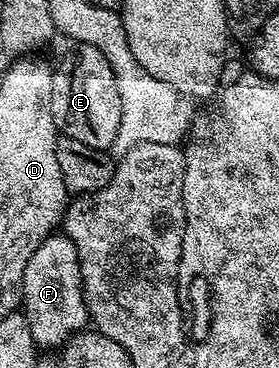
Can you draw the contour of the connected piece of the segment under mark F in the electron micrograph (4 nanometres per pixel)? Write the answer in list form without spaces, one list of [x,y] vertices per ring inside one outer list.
[[[52,234],[41,242],[29,258],[23,275],[21,311],[29,322],[36,345],[55,350],[88,327],[87,304],[83,301],[83,279],[79,273],[77,250],[64,234]]]

